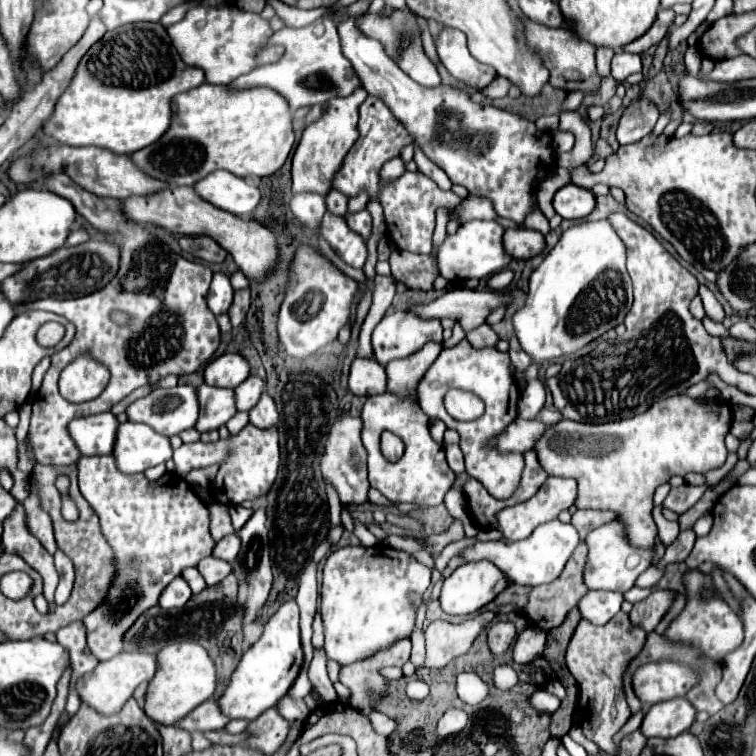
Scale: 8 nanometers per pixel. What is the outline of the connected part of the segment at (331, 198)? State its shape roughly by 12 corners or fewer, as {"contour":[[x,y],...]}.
{"contour":[[340,191],[326,195],[326,209],[344,215],[348,205],[346,195]]}

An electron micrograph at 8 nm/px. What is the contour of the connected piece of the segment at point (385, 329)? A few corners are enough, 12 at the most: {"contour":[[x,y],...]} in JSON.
{"contour":[[384,315],[372,331],[380,365],[442,341],[438,319]]}

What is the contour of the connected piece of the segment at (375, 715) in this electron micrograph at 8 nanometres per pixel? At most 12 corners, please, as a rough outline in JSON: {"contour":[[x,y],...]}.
{"contour":[[378,711],[366,713],[374,731],[390,735],[394,721]]}

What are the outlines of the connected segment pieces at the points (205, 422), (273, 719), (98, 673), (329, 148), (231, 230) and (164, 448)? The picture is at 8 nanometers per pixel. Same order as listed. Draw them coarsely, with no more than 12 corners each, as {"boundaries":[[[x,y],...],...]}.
{"boundaries":[[[198,385],[194,429],[222,427],[236,413],[232,389]],[[278,705],[256,717],[246,747],[264,755],[278,751],[288,735],[288,721]],[[120,653],[76,681],[82,703],[100,715],[122,709],[156,657]],[[362,87],[330,99],[292,157],[292,191],[326,195],[358,139]],[[164,187],[120,203],[142,227],[212,237],[248,279],[278,261],[276,237],[200,199]],[[120,423],[118,471],[132,475],[172,459],[168,437]]]}

